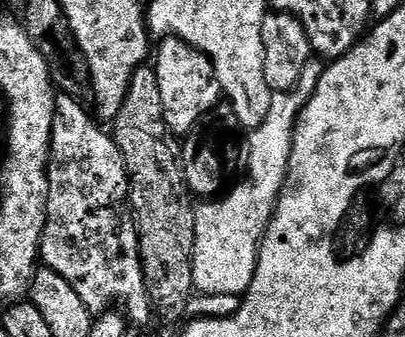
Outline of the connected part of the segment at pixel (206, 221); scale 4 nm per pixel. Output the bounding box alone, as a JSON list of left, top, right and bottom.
[192,60,323,296]

